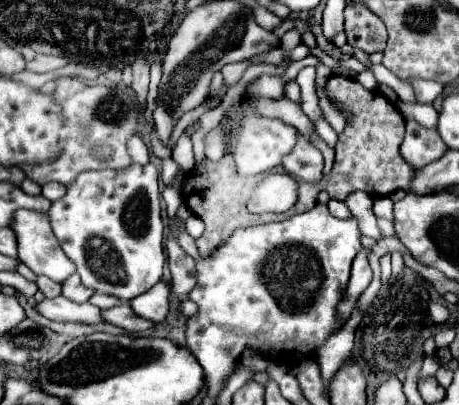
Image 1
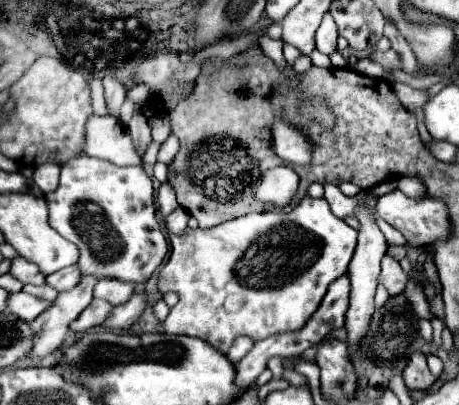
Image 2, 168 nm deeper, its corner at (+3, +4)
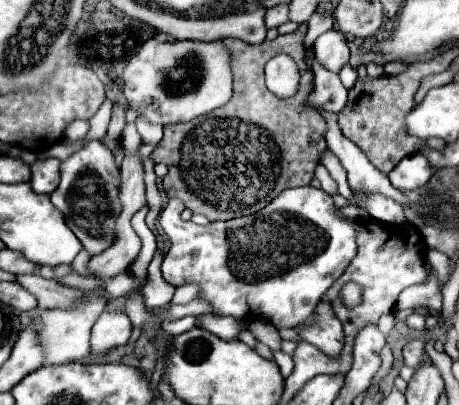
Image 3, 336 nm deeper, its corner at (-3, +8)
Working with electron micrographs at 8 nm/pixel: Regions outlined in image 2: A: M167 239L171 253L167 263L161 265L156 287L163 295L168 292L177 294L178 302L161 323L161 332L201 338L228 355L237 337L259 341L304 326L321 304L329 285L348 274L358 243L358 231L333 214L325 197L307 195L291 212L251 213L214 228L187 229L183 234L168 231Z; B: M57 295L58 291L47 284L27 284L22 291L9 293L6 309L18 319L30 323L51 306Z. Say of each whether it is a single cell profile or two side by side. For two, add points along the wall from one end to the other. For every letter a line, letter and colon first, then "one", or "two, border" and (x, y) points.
A: one
B: two, border (22, 291), (24, 290), (51, 303)

